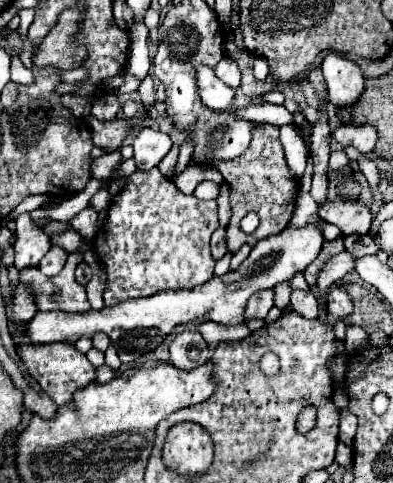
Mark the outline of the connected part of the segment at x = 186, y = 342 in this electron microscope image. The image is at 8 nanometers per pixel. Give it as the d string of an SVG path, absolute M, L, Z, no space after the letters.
M182 332L170 344L170 362L180 370L194 370L206 364L210 358L210 346L200 332Z

